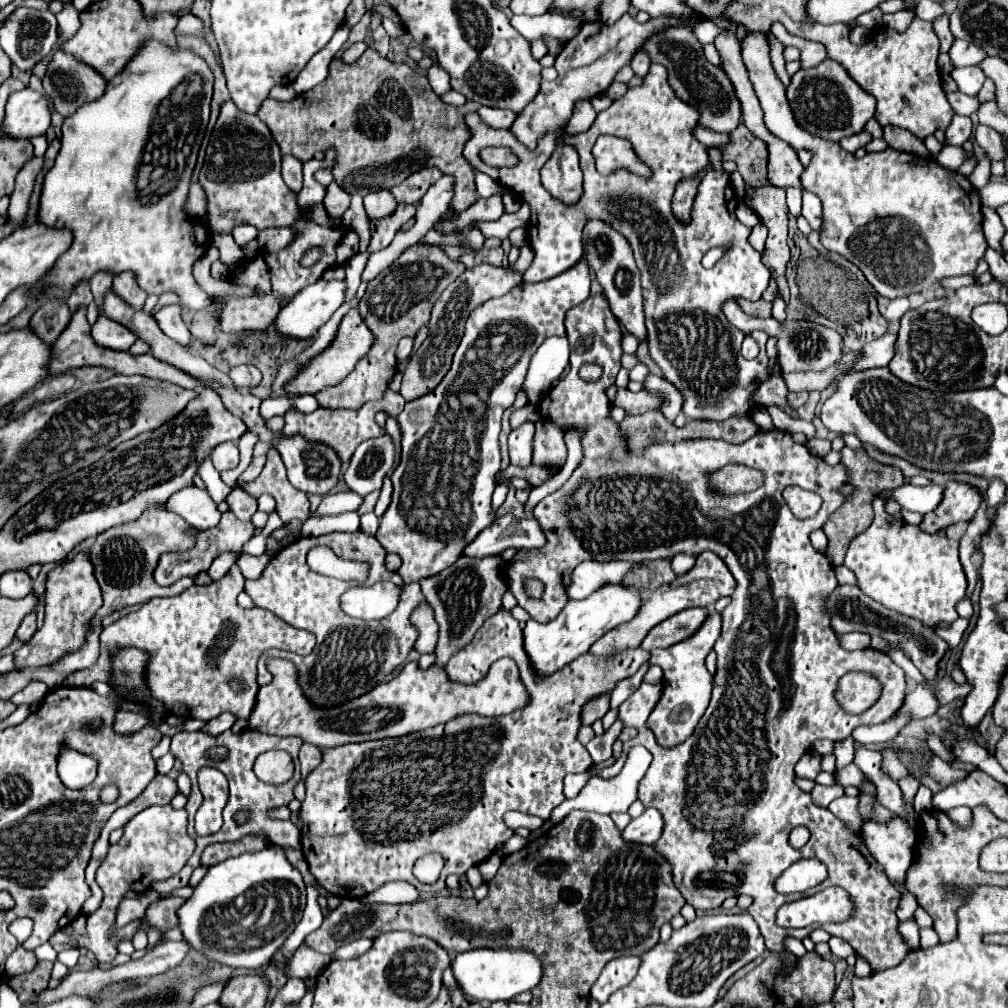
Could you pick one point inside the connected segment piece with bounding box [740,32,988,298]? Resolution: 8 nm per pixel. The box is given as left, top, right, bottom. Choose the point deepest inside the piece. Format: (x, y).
(921, 222)

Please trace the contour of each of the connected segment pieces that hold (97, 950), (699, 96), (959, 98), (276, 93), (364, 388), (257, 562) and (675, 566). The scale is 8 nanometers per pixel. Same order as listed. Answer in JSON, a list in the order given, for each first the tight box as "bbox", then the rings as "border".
[{"bbox":[62,806,194,962],"border":[[[150,806],[146,810],[142,810],[140,814],[136,814],[126,826],[124,826],[124,836],[110,846],[106,860],[100,864],[100,868],[96,870],[96,882],[100,884],[104,898],[100,902],[100,906],[88,916],[86,922],[86,934],[78,936],[74,934],[72,926],[66,926],[62,932],[66,936],[70,936],[72,940],[76,940],[78,944],[88,946],[88,950],[94,952],[98,962],[112,962],[114,956],[118,954],[116,950],[116,942],[120,938],[132,938],[134,930],[143,924],[143,918],[130,922],[128,926],[120,928],[116,932],[116,936],[112,940],[108,940],[106,932],[114,922],[114,912],[118,902],[124,898],[124,894],[128,890],[134,892],[144,892],[150,888],[152,880],[164,880],[174,876],[176,872],[182,870],[182,866],[186,864],[186,860],[192,856],[194,852],[194,840],[186,834],[186,810],[172,810],[170,806]]]},{"bbox":[644,28,742,134],"border":[[[666,28],[648,36],[644,42],[644,52],[652,58],[652,62],[658,62],[668,70],[670,86],[678,92],[678,98],[694,104],[700,110],[704,128],[728,134],[738,126],[742,112],[728,76],[722,72],[722,68],[704,58],[702,44],[688,32],[688,28]]]},{"bbox":[948,92,980,116],"border":[[[950,92],[948,102],[954,108],[954,112],[962,114],[962,116],[974,114],[978,110],[978,106],[980,106],[976,96],[968,96],[968,94],[962,94],[962,92]]]},{"bbox":[268,86,296,100],"border":[[[274,86],[268,96],[276,98],[276,100],[292,100],[296,96],[296,92],[292,86]]]},{"bbox":[314,244,466,410],"border":[[[414,244],[406,248],[402,256],[392,262],[392,266],[380,272],[368,284],[366,294],[358,304],[362,320],[374,334],[374,344],[370,352],[362,360],[358,360],[354,370],[344,380],[314,394],[320,408],[358,410],[368,400],[376,400],[378,396],[382,396],[382,392],[388,388],[390,378],[396,372],[398,340],[404,336],[414,336],[418,328],[430,320],[430,310],[434,302],[440,298],[442,290],[450,286],[464,270],[466,266],[460,260],[450,258],[442,248],[430,244]]]},{"bbox":[236,554,270,578],"border":[[[242,554],[236,564],[240,566],[240,570],[242,570],[242,574],[246,578],[254,578],[254,576],[260,576],[262,574],[262,568],[264,568],[264,564],[268,564],[268,560],[270,560],[268,554],[262,554],[262,556]]]},{"bbox":[670,554,696,576],"border":[[[678,554],[678,556],[674,556],[670,562],[672,562],[672,572],[674,572],[676,576],[680,576],[680,574],[688,572],[690,568],[694,568],[696,558],[690,558],[690,556],[686,556],[686,554]]]}]

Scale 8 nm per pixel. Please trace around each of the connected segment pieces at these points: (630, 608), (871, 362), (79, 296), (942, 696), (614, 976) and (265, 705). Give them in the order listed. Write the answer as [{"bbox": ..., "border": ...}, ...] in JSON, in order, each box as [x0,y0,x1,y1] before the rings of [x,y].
[{"bbox":[524,584,642,676],"border":[[[610,584],[610,586],[602,586],[598,592],[590,594],[588,598],[584,600],[570,600],[564,610],[558,614],[558,618],[554,618],[552,622],[536,622],[536,620],[528,620],[526,626],[524,626],[524,650],[528,654],[528,660],[530,660],[530,666],[534,670],[536,676],[550,676],[552,672],[556,672],[558,668],[564,668],[566,664],[570,664],[572,660],[576,660],[578,656],[586,654],[588,648],[600,638],[604,636],[606,632],[610,632],[612,628],[632,620],[640,608],[642,600],[640,600],[640,594],[632,588],[626,588],[624,584]]]},{"bbox":[852,324,898,372],"border":[[[890,324],[890,330],[880,336],[878,340],[870,342],[868,346],[862,348],[862,356],[860,360],[854,364],[852,372],[862,372],[862,370],[870,370],[876,366],[888,366],[892,356],[894,356],[894,340],[896,340],[896,330],[898,324]]]},{"bbox":[68,282,92,314],"border":[[[82,282],[82,284],[78,284],[76,286],[76,290],[74,290],[74,294],[68,298],[68,306],[70,306],[70,312],[74,314],[80,306],[88,306],[92,302],[92,294],[90,294],[90,286],[88,286],[88,282]]]},{"bbox":[936,676,970,704],"border":[[[950,676],[942,678],[942,682],[936,686],[936,696],[938,696],[938,702],[940,704],[950,704],[954,702],[956,698],[964,698],[966,692],[970,692],[970,684],[954,684]]]},{"bbox":[592,956,640,1004],"border":[[[620,956],[620,958],[610,960],[610,962],[602,968],[598,980],[594,982],[594,986],[592,986],[592,996],[594,996],[600,1004],[606,1002],[612,992],[616,992],[618,988],[626,986],[626,984],[636,976],[638,968],[640,968],[640,958],[638,958],[638,956]]]},{"bbox":[248,658,528,748],"border":[[[500,658],[490,668],[482,684],[476,686],[450,684],[442,668],[430,666],[428,670],[420,670],[416,662],[408,662],[390,682],[382,682],[358,700],[332,710],[318,710],[306,704],[306,698],[302,696],[302,690],[296,682],[296,668],[292,662],[268,660],[268,668],[272,670],[274,680],[268,686],[260,686],[256,704],[248,718],[248,728],[276,736],[302,736],[304,742],[326,748],[388,736],[404,736],[406,732],[446,722],[462,712],[502,716],[522,708],[528,702],[526,690],[518,680],[518,668],[510,658]]]}]

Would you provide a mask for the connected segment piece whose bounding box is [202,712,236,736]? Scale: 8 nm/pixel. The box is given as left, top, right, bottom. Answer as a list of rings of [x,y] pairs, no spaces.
[[[226,712],[226,714],[220,714],[209,720],[202,728],[202,731],[212,736],[218,736],[225,730],[230,729],[234,720],[236,720],[236,718],[234,718],[232,714],[228,714],[228,712]]]

